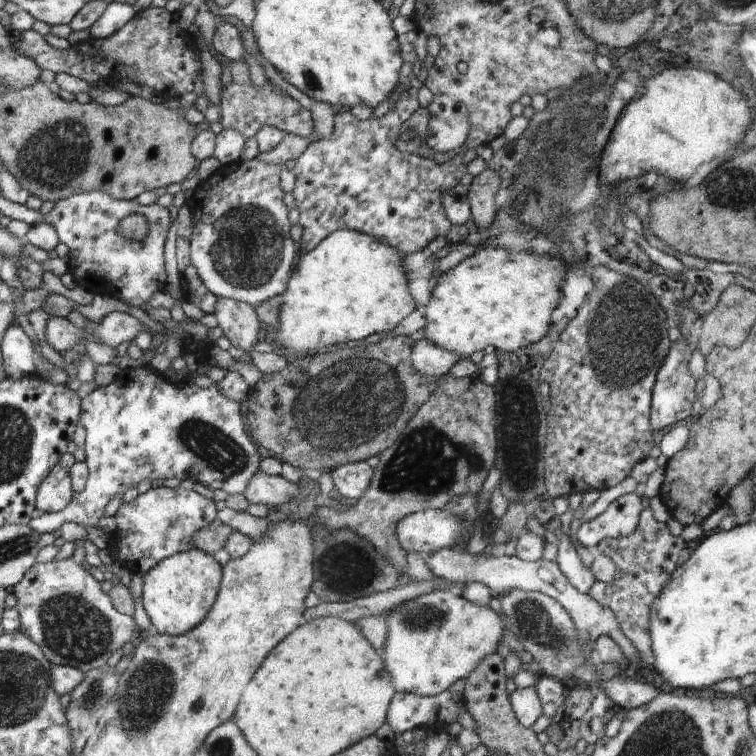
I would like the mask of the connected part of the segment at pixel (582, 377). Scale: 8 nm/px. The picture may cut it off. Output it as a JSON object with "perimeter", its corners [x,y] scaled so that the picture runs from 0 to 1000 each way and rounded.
{"perimeter":[[[786,354],[783,368],[780,368],[786,376],[786,384],[780,386],[772,394],[772,401],[765,407],[762,418],[762,426],[754,425],[749,431],[749,435],[741,442],[741,447],[734,452],[734,456],[728,462],[728,468],[722,474],[722,479],[717,481],[717,489],[714,489],[714,505],[720,505],[726,511],[728,519],[728,545],[724,548],[724,569],[721,575],[720,590],[720,632],[721,643],[725,651],[725,656],[731,661],[743,656],[751,656],[757,653],[769,653],[779,651],[780,648],[799,649],[804,646],[811,646],[833,631],[836,622],[843,612],[849,611],[857,604],[860,597],[868,590],[860,563],[858,552],[861,542],[861,520],[868,507],[868,500],[886,460],[890,454],[886,452],[884,437],[888,433],[885,419],[881,417],[881,410],[876,407],[876,402],[870,399],[870,394],[857,384],[852,381],[847,373],[836,370],[836,368],[825,368],[825,362],[815,362],[812,357],[804,357],[804,360],[796,360]]]}

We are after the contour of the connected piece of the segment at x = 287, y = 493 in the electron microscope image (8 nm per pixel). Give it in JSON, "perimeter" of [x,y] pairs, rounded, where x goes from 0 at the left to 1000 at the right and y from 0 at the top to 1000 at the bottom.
{"perimeter":[[[345,623],[333,630],[321,656],[329,667],[366,668],[384,664],[386,657],[397,656],[396,640],[382,638],[378,632],[366,628],[353,630]]]}

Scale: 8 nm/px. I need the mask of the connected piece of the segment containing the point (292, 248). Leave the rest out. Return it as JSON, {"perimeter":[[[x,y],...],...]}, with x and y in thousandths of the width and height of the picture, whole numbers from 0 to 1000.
{"perimeter":[[[344,209],[310,214],[294,222],[274,239],[267,239],[251,262],[257,307],[251,317],[251,349],[274,384],[287,394],[311,396],[341,405],[362,392],[373,390],[384,366],[393,325],[385,315],[381,278],[374,267],[370,241],[372,220],[352,217]]]}

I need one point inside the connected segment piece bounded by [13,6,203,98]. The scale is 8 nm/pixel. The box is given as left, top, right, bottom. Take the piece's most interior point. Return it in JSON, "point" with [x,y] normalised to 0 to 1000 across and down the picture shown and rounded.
{"point":[201,65]}

